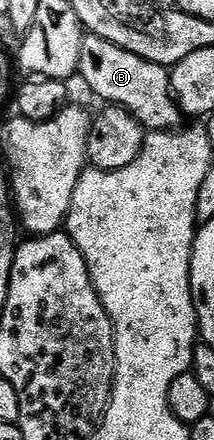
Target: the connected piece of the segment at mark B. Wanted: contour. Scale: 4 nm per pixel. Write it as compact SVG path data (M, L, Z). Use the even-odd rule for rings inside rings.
M84 36L78 76L107 105L128 109L147 131L175 131L185 121L185 114L171 89L168 66L149 63L100 37Z

